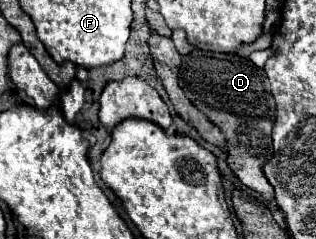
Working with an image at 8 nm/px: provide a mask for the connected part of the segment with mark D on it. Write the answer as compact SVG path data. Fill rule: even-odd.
M192 50L182 56L178 84L186 98L226 136L226 162L236 178L272 202L274 192L262 172L264 160L270 158L270 132L274 126L274 98L270 96L266 72L238 54L206 54L202 50Z

